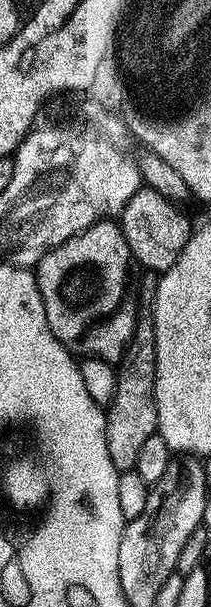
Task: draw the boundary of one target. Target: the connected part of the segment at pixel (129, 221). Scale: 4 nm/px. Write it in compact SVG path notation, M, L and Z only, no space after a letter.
M140 188L128 200L128 204L122 209L120 215L120 225L122 235L128 242L131 259L138 262L150 272L161 272L172 268L184 248L184 244L189 240L192 233L192 225L181 214L179 207L175 203L169 202L160 192L149 188Z

